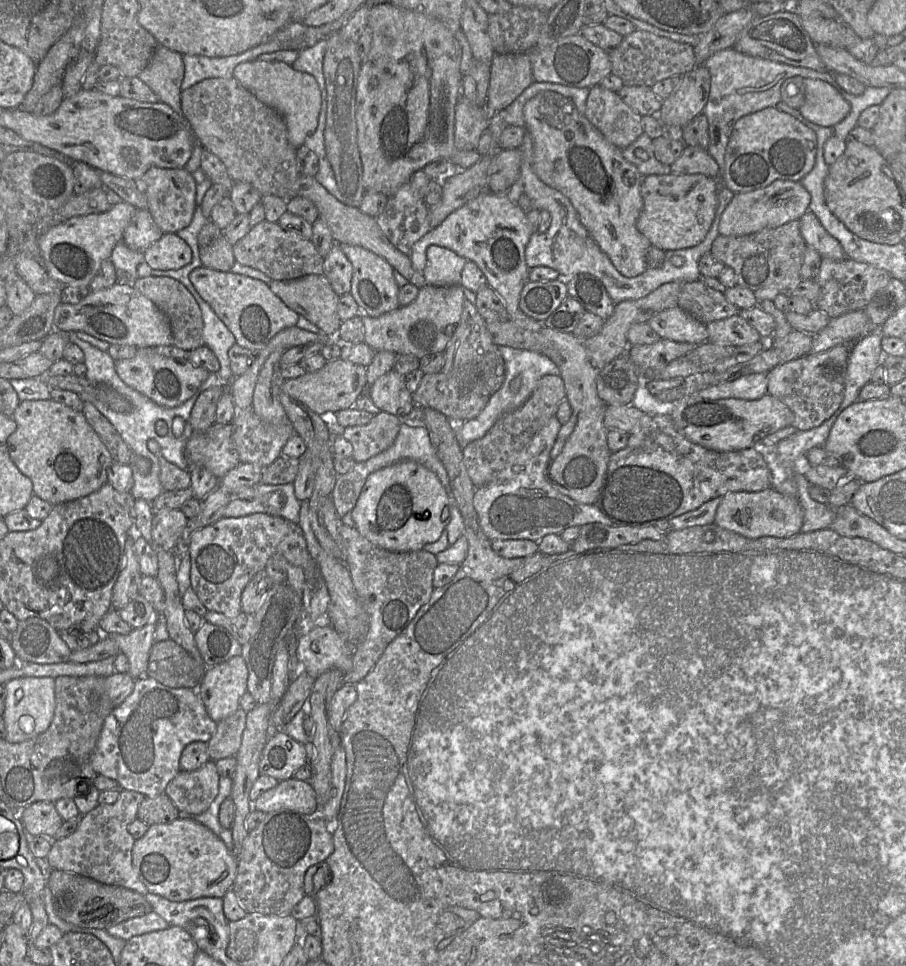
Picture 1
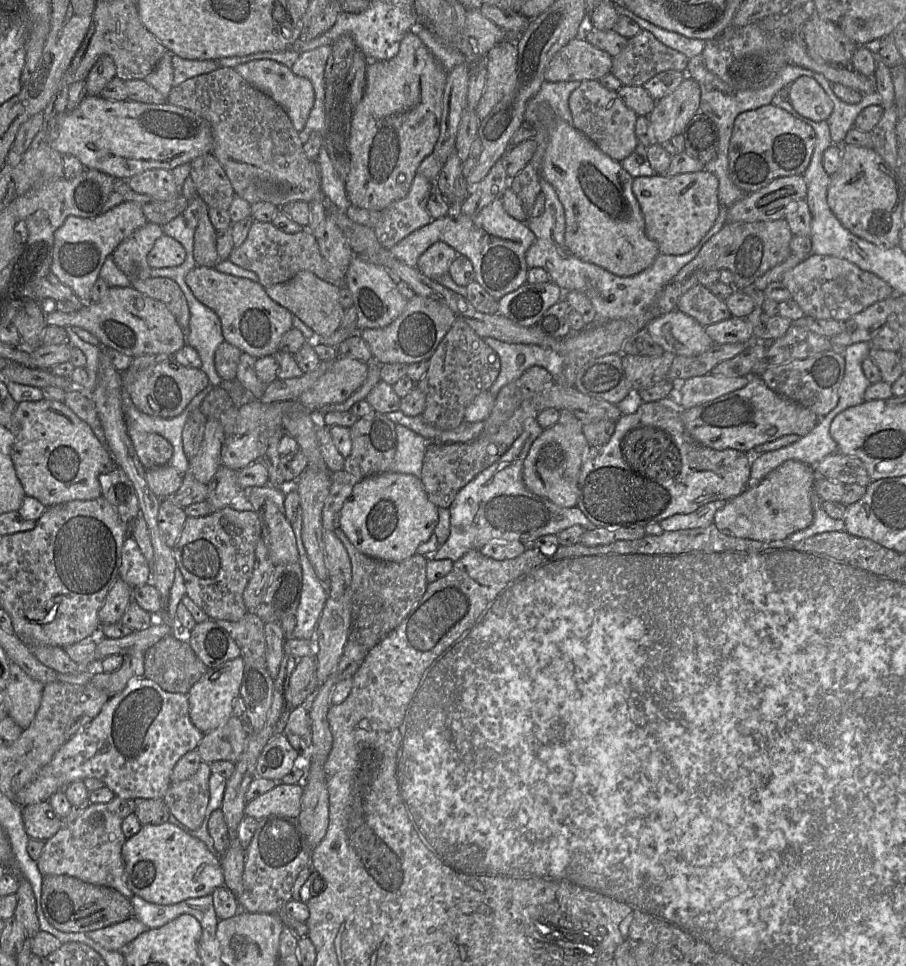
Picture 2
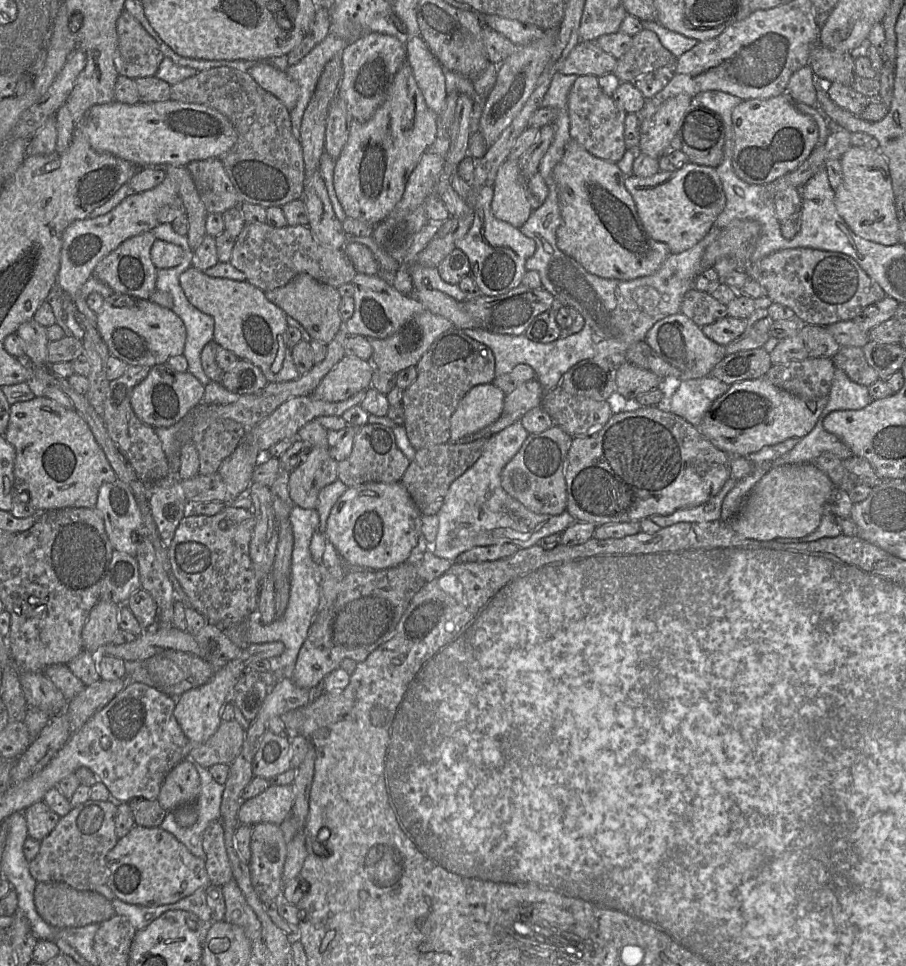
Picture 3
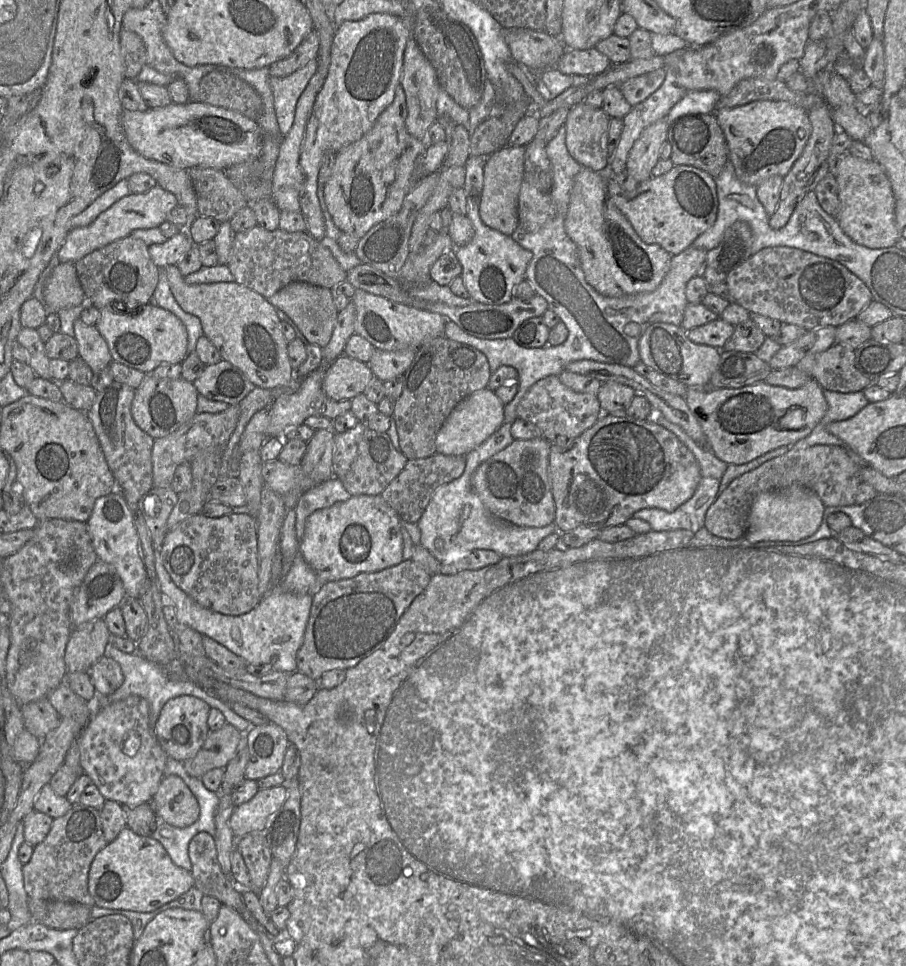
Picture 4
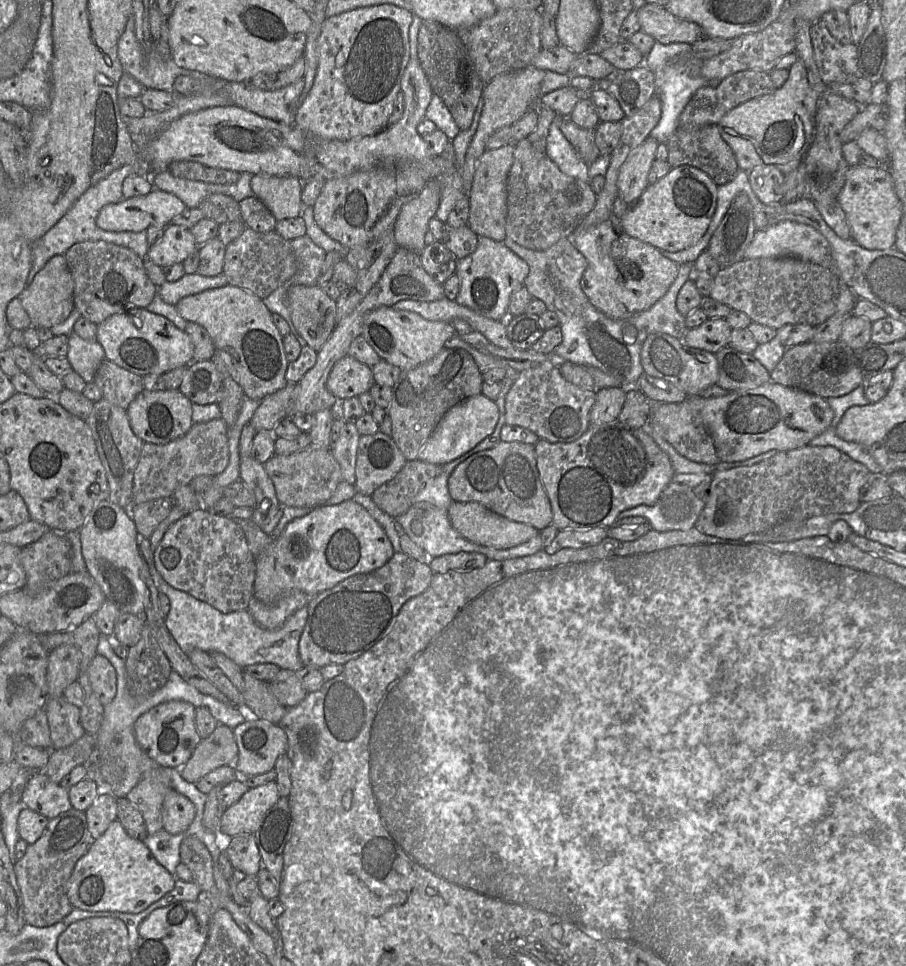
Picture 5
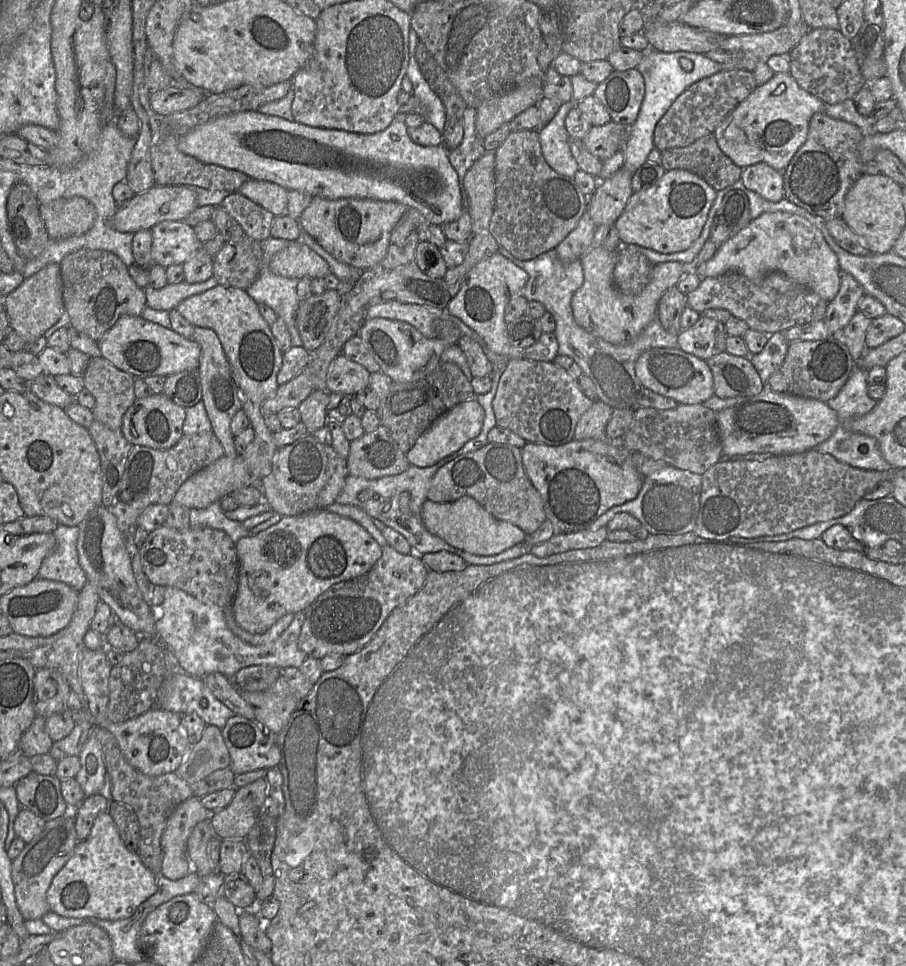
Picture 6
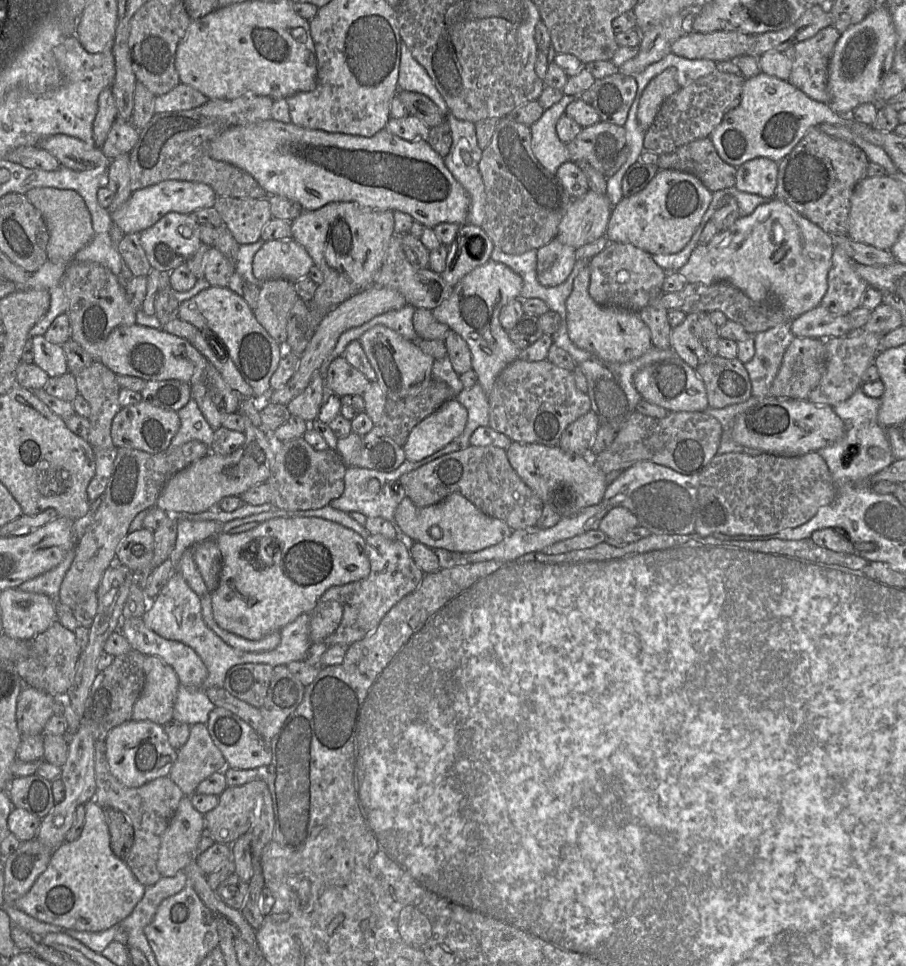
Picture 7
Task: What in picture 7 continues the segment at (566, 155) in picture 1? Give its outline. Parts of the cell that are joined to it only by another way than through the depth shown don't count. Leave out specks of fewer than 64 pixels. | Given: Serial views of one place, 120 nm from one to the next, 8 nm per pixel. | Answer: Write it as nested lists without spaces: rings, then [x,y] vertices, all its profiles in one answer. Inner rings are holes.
[[[584,266],[575,278],[573,289],[566,300],[566,323],[569,338],[580,349],[588,351],[604,362],[626,363],[634,360],[651,347],[651,334],[648,326],[640,318],[638,312],[625,310],[614,306],[602,306],[597,304],[589,294],[590,270]]]

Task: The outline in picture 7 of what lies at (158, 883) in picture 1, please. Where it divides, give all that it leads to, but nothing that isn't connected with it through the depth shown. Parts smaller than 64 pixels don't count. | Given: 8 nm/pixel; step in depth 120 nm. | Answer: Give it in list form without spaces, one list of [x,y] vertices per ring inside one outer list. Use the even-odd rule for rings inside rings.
[[[94,800],[84,805],[85,822],[80,836],[75,841],[62,843],[54,851],[46,870],[28,893],[15,902],[15,907],[45,923],[101,932],[127,918],[142,899],[146,887],[111,850],[105,809]]]

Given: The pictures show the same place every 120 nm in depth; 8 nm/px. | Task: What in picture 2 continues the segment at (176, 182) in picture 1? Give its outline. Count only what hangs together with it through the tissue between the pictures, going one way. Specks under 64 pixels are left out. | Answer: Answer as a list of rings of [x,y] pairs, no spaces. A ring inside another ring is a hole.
[[[162,168],[145,170],[127,179],[127,183],[133,191],[157,200],[170,200],[182,193],[171,170]]]

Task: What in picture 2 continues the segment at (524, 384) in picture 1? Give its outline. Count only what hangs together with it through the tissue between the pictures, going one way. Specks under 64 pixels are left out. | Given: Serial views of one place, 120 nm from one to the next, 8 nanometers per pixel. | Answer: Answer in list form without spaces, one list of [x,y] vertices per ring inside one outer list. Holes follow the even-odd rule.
[[[485,337],[484,342],[499,355],[500,373],[489,389],[496,397],[502,387],[518,379],[527,369],[539,366],[556,379],[563,370],[563,358],[557,352],[538,345],[511,344]]]

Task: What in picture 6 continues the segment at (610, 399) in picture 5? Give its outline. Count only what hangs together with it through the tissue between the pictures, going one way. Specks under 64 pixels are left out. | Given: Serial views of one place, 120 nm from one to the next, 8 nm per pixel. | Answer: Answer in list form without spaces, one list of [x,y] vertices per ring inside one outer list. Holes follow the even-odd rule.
[[[595,400],[584,412],[575,428],[574,440],[598,439],[605,436],[605,429],[613,413],[609,405]]]

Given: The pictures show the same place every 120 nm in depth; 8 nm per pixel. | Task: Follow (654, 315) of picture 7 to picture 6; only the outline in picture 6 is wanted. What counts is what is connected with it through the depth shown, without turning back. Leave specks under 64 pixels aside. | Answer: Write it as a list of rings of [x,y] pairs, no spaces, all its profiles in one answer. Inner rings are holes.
[[[673,286],[659,300],[656,317],[666,331],[678,334],[682,330],[680,319],[686,307],[687,294],[680,292]]]

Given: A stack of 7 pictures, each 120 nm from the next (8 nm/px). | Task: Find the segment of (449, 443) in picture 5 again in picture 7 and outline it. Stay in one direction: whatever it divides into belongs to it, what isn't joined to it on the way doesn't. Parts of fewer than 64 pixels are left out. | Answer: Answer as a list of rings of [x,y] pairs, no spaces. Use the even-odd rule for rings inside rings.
[[[455,398],[445,402],[438,410],[423,419],[410,432],[403,450],[406,459],[417,462],[428,457],[460,436],[468,419],[466,408]]]

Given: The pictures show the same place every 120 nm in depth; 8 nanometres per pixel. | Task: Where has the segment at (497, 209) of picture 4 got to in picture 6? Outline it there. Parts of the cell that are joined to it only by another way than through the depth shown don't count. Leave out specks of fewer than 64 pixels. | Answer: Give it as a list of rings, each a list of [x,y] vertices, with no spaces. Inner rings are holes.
[[[494,151],[486,152],[465,174],[472,233],[488,231],[495,202],[494,167]]]

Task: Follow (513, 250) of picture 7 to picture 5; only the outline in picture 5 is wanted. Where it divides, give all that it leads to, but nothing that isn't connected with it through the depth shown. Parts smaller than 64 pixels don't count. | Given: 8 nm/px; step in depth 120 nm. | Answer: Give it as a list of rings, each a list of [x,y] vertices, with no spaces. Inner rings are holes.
[[[527,138],[514,142],[513,163],[507,177],[506,237],[535,251],[543,251],[562,238],[569,238],[585,216],[593,209],[596,195],[587,182],[567,176],[547,156],[535,149]]]

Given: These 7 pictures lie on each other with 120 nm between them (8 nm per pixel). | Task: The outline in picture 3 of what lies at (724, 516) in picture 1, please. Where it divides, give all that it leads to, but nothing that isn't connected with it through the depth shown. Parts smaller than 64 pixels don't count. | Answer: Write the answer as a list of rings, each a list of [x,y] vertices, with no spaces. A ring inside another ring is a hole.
[[[810,462],[784,464],[769,470],[753,487],[739,514],[728,525],[735,532],[748,539],[758,541],[776,538],[799,538],[811,534],[819,526],[823,509],[834,488],[830,478]]]

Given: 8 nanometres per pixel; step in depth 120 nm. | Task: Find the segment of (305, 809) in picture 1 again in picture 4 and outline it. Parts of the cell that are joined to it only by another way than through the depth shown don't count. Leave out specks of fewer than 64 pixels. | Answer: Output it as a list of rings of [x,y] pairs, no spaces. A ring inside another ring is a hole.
[[[281,784],[259,789],[251,799],[235,806],[229,820],[235,838],[250,832],[261,832],[267,818],[282,806],[286,797],[286,785]]]

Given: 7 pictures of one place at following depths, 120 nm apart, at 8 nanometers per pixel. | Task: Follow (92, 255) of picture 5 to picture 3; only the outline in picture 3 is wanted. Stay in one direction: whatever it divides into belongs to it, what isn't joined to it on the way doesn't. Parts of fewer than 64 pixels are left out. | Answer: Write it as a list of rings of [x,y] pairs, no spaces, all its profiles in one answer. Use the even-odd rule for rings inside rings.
[[[151,231],[123,241],[106,255],[93,270],[92,277],[106,284],[114,293],[147,300],[156,290],[157,268],[151,261],[151,247],[157,238]]]

